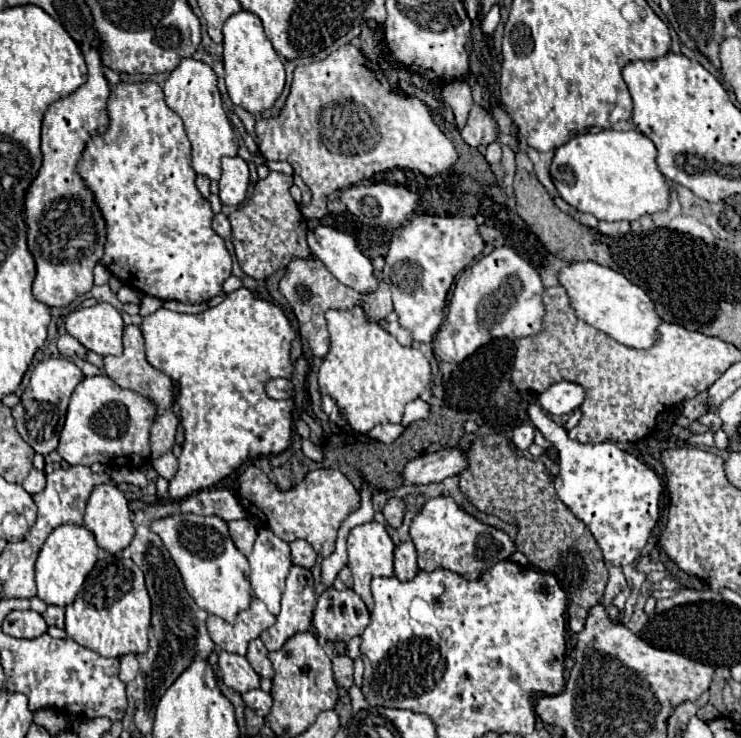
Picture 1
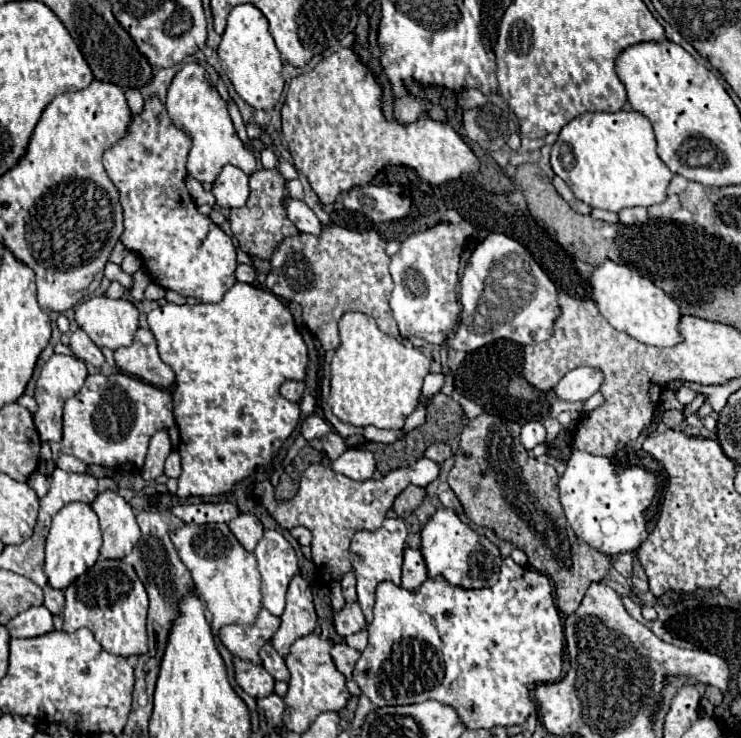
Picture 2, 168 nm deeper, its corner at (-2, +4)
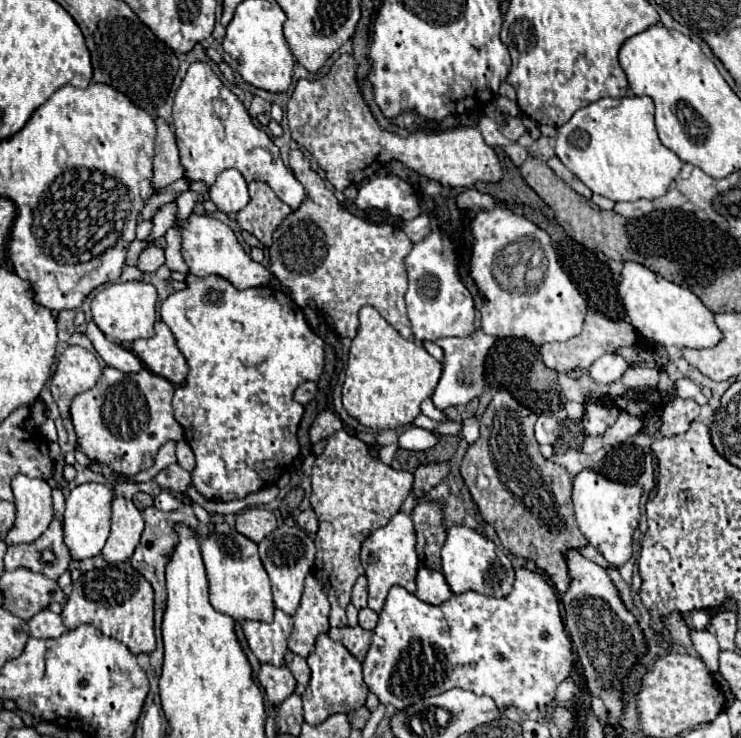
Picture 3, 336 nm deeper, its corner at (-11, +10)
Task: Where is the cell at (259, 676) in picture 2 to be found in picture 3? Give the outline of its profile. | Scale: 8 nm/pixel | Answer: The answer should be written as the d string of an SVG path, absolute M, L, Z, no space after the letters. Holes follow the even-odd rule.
M262 664L258 670L258 682L266 690L266 698L276 706L296 688L296 680L286 666Z

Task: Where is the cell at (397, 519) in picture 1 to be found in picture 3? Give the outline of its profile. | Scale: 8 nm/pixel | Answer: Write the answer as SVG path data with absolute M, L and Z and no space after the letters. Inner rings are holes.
M444 462L444 464L426 464L426 466L420 466L416 472L414 472L414 490L412 494L418 498L422 498L426 492L430 492L434 486L438 486L450 472L450 466Z

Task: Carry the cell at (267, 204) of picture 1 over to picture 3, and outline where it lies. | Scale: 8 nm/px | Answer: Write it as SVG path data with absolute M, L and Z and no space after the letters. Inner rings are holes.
M262 180L250 182L248 190L250 204L236 214L236 222L244 232L254 234L264 246L270 246L272 234L292 210Z

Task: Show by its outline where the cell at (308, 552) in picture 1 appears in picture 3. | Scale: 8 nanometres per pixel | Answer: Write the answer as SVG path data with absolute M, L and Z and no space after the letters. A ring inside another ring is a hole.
M312 508L300 512L298 518L296 518L296 522L298 522L298 526L300 526L302 530L306 530L306 532L310 532L310 534L316 534L316 530L318 530L318 520L316 520L316 514L314 514Z

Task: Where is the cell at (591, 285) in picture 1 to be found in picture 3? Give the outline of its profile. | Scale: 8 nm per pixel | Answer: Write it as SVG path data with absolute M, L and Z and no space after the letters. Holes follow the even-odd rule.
M624 262L622 282L618 286L620 300L624 304L630 324L650 342L674 348L712 348L720 342L722 332L714 324L714 314L700 302L696 294L686 288L668 282L660 274L638 262Z

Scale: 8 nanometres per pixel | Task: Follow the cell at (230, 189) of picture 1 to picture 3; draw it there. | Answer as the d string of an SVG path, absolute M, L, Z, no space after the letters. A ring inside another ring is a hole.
M224 170L210 186L210 200L220 212L240 212L248 202L248 182L238 170Z

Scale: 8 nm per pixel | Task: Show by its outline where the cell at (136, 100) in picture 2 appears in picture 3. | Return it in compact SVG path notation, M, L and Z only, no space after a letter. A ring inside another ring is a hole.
M154 114L154 122L158 128L156 158L154 158L154 188L158 190L180 180L184 176L184 166L180 166L172 126L158 114Z

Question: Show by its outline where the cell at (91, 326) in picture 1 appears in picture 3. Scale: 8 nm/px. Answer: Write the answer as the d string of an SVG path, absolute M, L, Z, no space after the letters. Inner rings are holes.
M118 282L100 290L92 300L92 318L96 326L118 342L134 342L138 338L150 338L156 322L156 288L146 282Z

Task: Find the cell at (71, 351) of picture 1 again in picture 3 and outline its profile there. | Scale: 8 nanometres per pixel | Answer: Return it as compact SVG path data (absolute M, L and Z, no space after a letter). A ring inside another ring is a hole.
M88 322L88 330L86 330L86 336L90 338L92 346L96 348L96 352L102 356L102 360L116 368L116 370L122 370L122 372L138 372L142 370L142 362L138 356L134 356L130 350L110 342L102 332L100 328L94 324L94 322Z

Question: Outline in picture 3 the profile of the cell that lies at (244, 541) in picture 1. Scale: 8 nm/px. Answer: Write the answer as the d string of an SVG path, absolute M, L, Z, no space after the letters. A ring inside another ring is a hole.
M246 508L236 516L236 530L254 542L262 542L274 528L276 516L266 508Z

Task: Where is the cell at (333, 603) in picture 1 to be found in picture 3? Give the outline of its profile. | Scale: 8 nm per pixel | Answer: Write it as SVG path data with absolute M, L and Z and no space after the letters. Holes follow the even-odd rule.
M362 608L360 614L358 614L358 624L364 628L364 630L374 630L376 628L376 622L378 622L378 614L370 608Z

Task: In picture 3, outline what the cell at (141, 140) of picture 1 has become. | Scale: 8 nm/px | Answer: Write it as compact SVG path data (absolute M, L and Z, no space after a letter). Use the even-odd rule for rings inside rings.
M190 214L188 220L180 226L178 218L174 222L176 228L180 228L182 236L182 258L190 270L190 274L198 278L206 278L210 274L226 278L236 290L252 288L252 286L264 286L272 278L272 272L266 270L262 264L250 260L250 256L244 252L240 242L236 240L236 234L220 220L208 216L208 214Z

